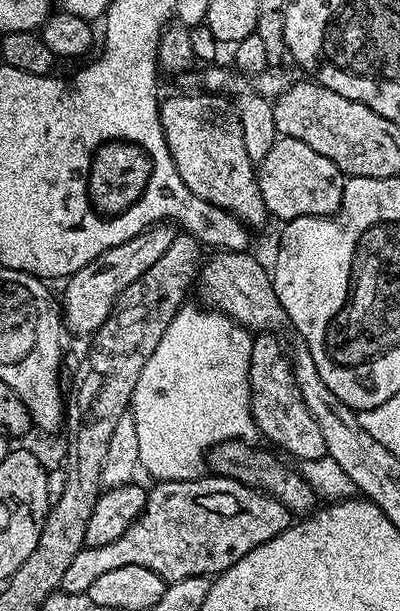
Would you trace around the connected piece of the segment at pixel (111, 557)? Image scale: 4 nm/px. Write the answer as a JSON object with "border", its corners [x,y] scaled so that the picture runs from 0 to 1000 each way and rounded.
{"border":[[[503,777],[485,787],[395,787],[370,800],[365,830],[345,841],[340,853],[305,877],[285,882],[285,889],[265,889],[265,895],[235,895],[233,899],[213,895],[195,902],[195,908],[185,908],[185,917],[178,918],[175,930],[155,941],[150,964],[165,971],[218,971],[225,954],[235,954],[253,941],[285,935],[293,928],[375,928],[375,935],[385,935],[415,954],[475,948],[485,941],[538,946],[543,941],[563,938],[575,928],[585,928],[585,921],[595,921],[595,915],[605,915],[605,908],[615,908],[635,895],[645,895],[655,889],[665,889],[675,882],[705,876],[705,869],[715,869],[733,858],[735,843],[695,815],[673,813],[668,807],[648,800],[635,800],[628,794],[608,794],[603,787],[588,787],[580,781]]]}

